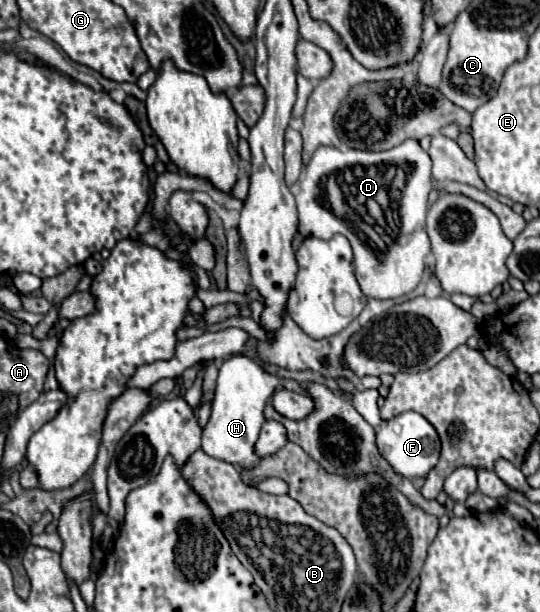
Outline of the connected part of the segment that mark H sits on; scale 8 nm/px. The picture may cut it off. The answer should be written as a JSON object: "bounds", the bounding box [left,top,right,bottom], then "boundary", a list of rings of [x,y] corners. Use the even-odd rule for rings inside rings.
{"bounds":[202,354,304,468],"boundary":[[[232,354],[224,358],[218,370],[216,390],[212,400],[212,414],[202,434],[202,450],[212,458],[230,462],[234,466],[242,466],[242,468],[258,466],[262,462],[262,456],[256,454],[254,446],[260,434],[260,426],[266,420],[264,406],[272,398],[276,388],[304,392],[300,390],[300,386],[296,386],[296,380],[280,378],[266,372],[264,366],[260,366],[256,360],[252,360],[246,354]]]}

